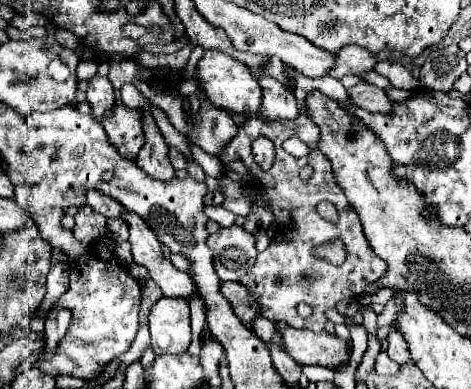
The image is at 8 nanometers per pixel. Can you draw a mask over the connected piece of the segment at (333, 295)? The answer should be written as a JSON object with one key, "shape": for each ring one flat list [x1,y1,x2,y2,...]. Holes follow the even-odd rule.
{"shape":[[255,115,255,117,249,117,239,127,237,135,221,151,219,161,223,165,241,161,247,167,249,177,253,177,249,179,249,183,257,189,257,193,261,193,265,201,269,201,269,207,275,211,277,223,285,227,285,243,271,243,263,253,259,253,255,267,251,267,241,277,239,283,251,291,263,317,273,319,273,321,285,321,287,325,295,329,305,327,305,329,321,333,327,323,325,311,333,309,341,301,359,301,361,295,365,293,365,287,381,279,387,267,385,267,385,261,379,259,375,251,369,247,359,215,347,203,343,191,335,185,331,161,317,149,317,141,319,141,319,127,307,115,299,115,297,119,277,119,277,123,265,123,265,119],[259,135,269,137,277,149,275,163,267,173,253,161,253,155,251,155,251,143],[295,135,311,147,311,153,307,157,297,159,281,147,285,139,295,137],[305,165,311,165,315,169,309,181,299,179,299,169],[323,199,335,203,337,213,339,213,337,223,329,223,315,213,315,205],[291,227,295,231,291,231],[335,239,341,239,345,243,345,251,347,251,345,263,333,265,327,259,313,255,317,247,321,247,323,243,335,241],[277,279,281,279,281,283,277,283],[301,301,313,309,313,315,309,319,301,319,297,315,297,303]]}

